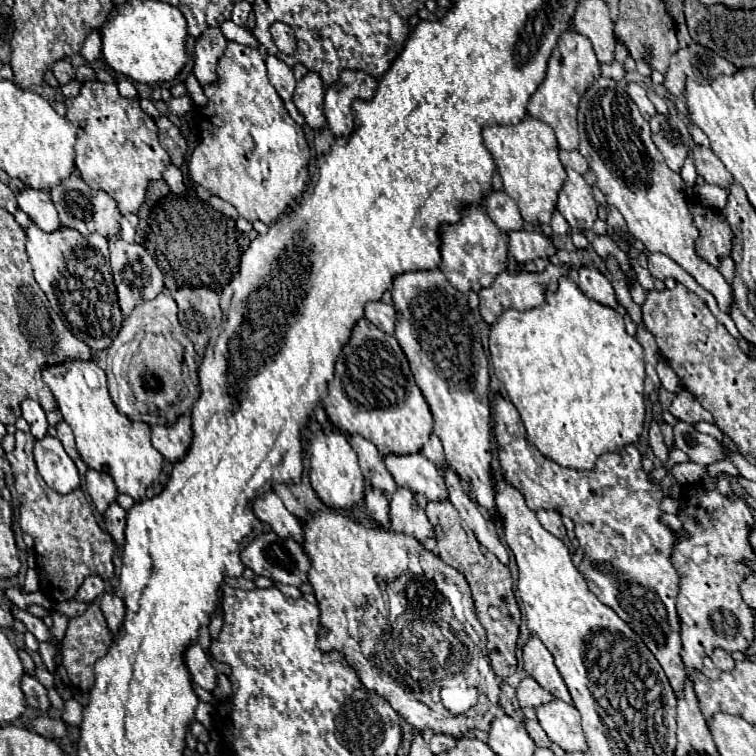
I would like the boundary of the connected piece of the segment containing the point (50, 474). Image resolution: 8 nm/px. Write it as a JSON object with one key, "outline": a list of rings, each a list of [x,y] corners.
{"outline":[[[45,435],[35,441],[35,463],[45,483],[57,493],[65,495],[79,487],[79,473],[71,457],[65,453],[57,437]]]}

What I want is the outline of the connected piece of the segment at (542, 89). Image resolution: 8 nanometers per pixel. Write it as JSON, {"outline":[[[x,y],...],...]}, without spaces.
{"outline":[[[573,29],[563,33],[559,43],[553,49],[553,55],[549,59],[547,77],[537,87],[537,91],[531,95],[527,113],[549,127],[553,127],[559,147],[565,151],[573,151],[579,147],[579,135],[577,135],[577,105],[581,99],[581,93],[589,89],[589,85],[599,77],[599,61],[595,59],[593,47],[587,37],[575,33]]]}

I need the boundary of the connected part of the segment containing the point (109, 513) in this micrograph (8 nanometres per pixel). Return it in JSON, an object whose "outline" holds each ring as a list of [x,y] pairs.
{"outline":[[[113,501],[113,503],[105,509],[105,513],[103,513],[105,527],[107,527],[107,531],[111,533],[111,537],[113,537],[117,543],[123,543],[123,541],[125,541],[125,535],[123,535],[125,515],[127,515],[127,511],[125,511],[117,501]]]}

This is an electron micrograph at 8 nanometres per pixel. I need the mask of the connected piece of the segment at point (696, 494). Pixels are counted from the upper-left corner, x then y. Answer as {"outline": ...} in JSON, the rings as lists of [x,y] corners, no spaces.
{"outline":[[[687,483],[681,491],[681,511],[677,513],[683,531],[675,533],[675,549],[671,553],[673,567],[679,573],[677,613],[681,621],[681,659],[689,671],[701,671],[705,655],[721,647],[729,653],[747,653],[753,641],[755,617],[743,603],[739,585],[755,573],[743,561],[755,559],[749,545],[749,533],[755,527],[751,509],[741,497],[721,495],[717,487],[707,489],[699,483]]]}

